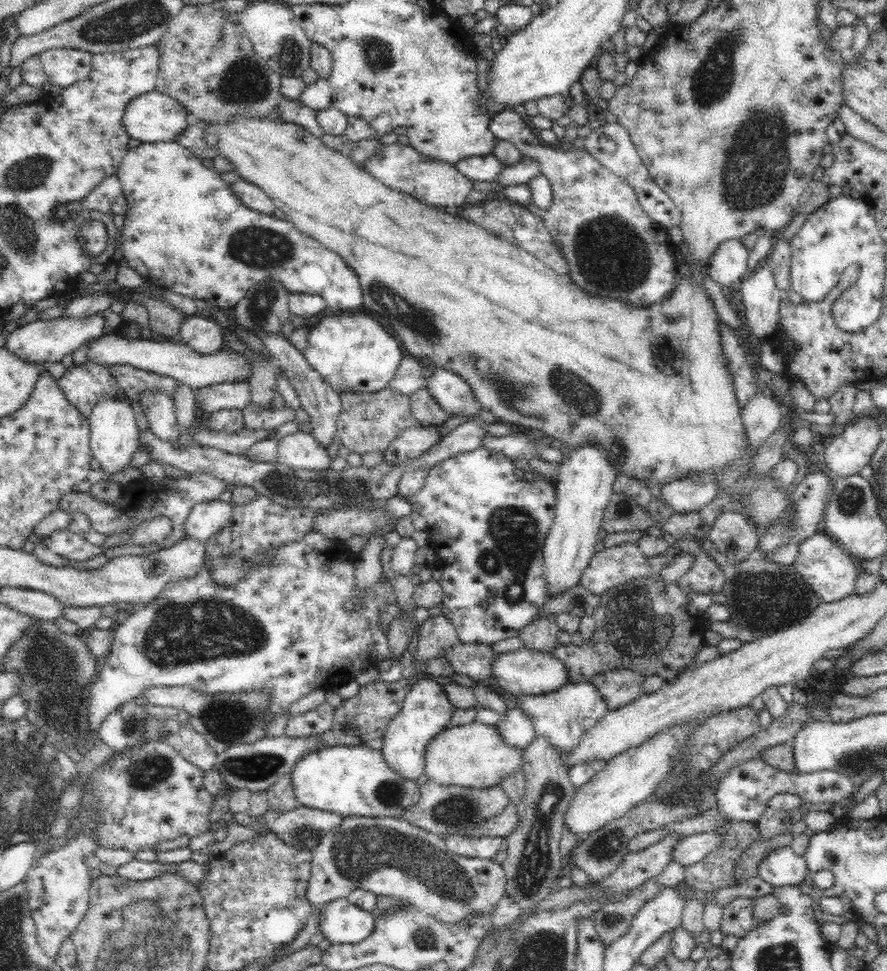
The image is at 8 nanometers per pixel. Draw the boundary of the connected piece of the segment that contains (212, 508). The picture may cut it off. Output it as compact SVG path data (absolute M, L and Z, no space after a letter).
M216 500L196 504L186 516L182 538L200 541L203 545L220 532L232 518L232 504Z

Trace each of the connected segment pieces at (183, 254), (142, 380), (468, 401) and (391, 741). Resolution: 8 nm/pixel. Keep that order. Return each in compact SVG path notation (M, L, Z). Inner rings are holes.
M149 142L140 143L137 147L129 149L126 156L122 158L121 165L116 172L116 176L121 182L123 195L127 200L127 211L124 216L124 228L121 231L119 242L120 248L124 252L124 259L128 264L141 274L147 283L154 283L166 291L171 291L180 295L184 295L191 299L202 299L210 301L212 306L219 310L227 311L234 307L248 293L248 290L253 289L255 285L266 280L272 282L280 282L284 289L292 294L314 294L322 296L327 303L327 306L340 310L340 312L352 312L361 310L363 306L363 297L359 278L357 275L343 262L338 254L332 253L328 248L321 246L316 240L310 236L299 232L292 222L287 222L286 218L278 218L276 215L262 214L257 210L248 208L231 189L231 185L227 184L220 178L220 173L216 172L212 167L207 168L200 163L201 158L194 156L190 150L172 142Z
M110 365L110 375L117 378L118 384L125 390L126 396L138 404L141 392L160 390L175 399L180 382L170 376L160 376L129 365Z
M436 367L427 380L427 389L450 415L472 417L482 410L469 383L454 371Z
M432 676L424 677L411 686L401 712L390 722L383 735L382 754L390 769L404 779L416 781L426 770L426 746L450 725L455 707Z

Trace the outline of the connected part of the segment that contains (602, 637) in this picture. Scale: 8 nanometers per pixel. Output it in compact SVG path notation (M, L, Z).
M648 577L638 582L624 583L607 590L600 596L600 604L596 608L596 634L581 645L558 643L553 655L566 666L570 682L593 682L593 678L602 671L629 668L644 674L659 674L667 682L676 678L684 666L688 666L694 656L705 645L704 614L688 598L687 592L677 582L664 584L663 580Z

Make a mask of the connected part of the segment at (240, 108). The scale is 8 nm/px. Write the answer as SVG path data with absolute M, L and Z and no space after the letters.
M212 3L198 6L182 6L182 10L178 14L175 14L173 18L170 18L167 22L165 22L162 38L160 38L156 45L159 50L161 50L161 65L159 66L157 81L155 82L155 89L167 94L174 100L178 101L182 106L185 106L190 112L192 120L218 122L218 120L228 118L228 116L245 116L246 118L272 116L272 114L276 111L276 104L278 104L278 100L284 97L281 91L281 76L277 72L274 72L270 67L267 67L263 58L256 54L253 42L243 31L243 27L238 22L230 20L225 11L218 11L214 9L212 7Z

